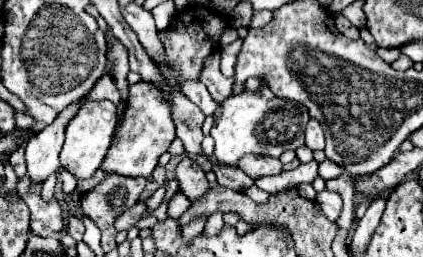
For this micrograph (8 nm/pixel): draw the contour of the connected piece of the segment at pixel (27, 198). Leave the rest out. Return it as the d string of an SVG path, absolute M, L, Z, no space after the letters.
M23 177L19 179L19 195L23 201L29 205L31 211L31 231L39 237L49 237L57 235L65 227L63 219L63 209L61 205L53 199L51 203L45 203L41 199L41 189L29 189L29 179Z

